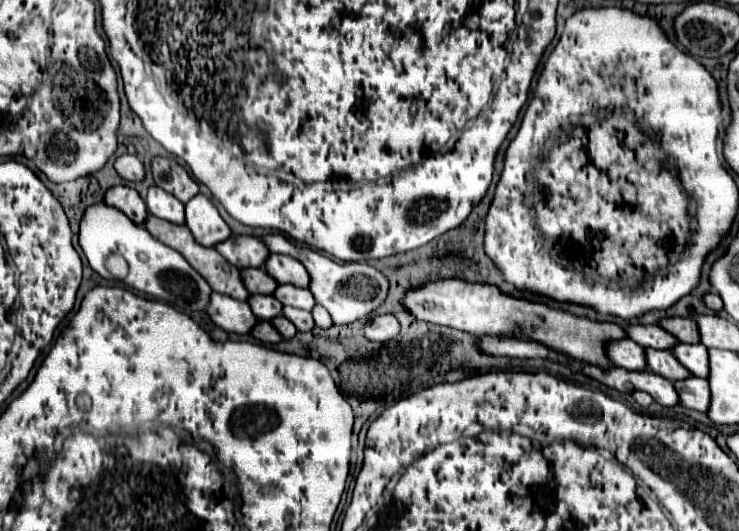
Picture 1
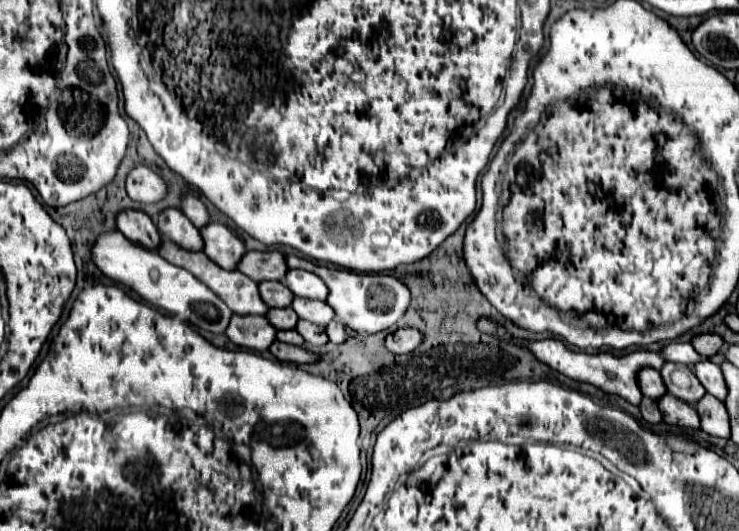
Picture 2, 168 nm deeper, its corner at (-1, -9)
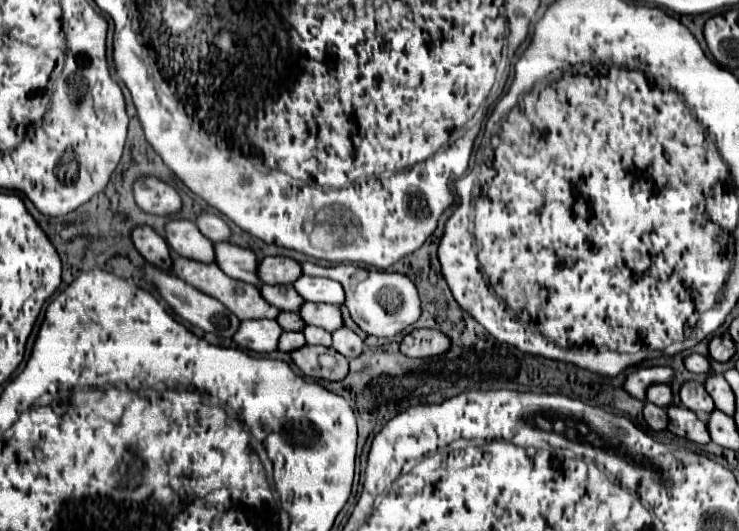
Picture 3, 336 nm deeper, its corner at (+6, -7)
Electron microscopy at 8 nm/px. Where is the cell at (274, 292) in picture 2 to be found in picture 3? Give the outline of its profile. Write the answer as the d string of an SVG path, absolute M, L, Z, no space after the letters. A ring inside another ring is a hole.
M262 286L260 288L262 298L270 304L274 304L282 312L300 312L304 300L294 290L294 286Z

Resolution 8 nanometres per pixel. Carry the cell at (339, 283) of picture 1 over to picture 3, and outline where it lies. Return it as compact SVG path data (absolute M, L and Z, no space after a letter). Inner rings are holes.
M304 262L302 272L308 276L324 276L324 278L340 282L346 292L346 306L350 310L350 316L366 334L372 334L378 338L394 338L396 334L412 328L420 320L422 308L420 308L416 286L404 274L364 268L358 264L318 266L312 262Z

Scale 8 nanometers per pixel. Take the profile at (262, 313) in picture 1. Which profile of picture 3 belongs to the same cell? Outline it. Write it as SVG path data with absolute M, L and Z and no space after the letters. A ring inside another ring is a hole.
M282 312L278 316L278 324L282 324L284 330L290 330L290 332L300 332L306 322L300 318L300 314L294 314L294 312Z

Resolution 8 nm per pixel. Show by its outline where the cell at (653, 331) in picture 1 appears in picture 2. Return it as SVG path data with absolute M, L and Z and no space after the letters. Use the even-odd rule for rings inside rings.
M669 342L661 348L659 354L665 362L675 362L675 364L685 364L685 366L703 360L703 356L699 356L689 342Z

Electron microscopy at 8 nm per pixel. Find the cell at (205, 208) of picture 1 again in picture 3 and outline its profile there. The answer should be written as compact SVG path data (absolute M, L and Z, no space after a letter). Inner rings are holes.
M222 242L214 246L216 250L216 264L226 272L228 276L236 280L244 280L254 286L262 286L258 278L258 256L252 250L234 246L230 242Z

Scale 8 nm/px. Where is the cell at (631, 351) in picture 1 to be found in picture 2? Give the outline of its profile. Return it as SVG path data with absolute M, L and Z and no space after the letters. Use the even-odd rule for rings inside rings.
M641 368L639 374L637 374L637 384L639 384L641 392L643 392L645 396L653 398L653 400L661 398L661 396L667 392L659 370L653 370L653 368Z

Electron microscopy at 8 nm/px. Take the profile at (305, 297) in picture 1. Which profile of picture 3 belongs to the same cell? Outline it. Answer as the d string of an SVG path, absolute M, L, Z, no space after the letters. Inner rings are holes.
M306 302L306 304L302 306L300 316L302 316L302 320L304 320L306 324L320 326L320 328L324 328L324 330L330 332L330 334L344 326L340 308L338 308L338 306L330 306L330 304L314 304L314 302L310 304L310 302Z

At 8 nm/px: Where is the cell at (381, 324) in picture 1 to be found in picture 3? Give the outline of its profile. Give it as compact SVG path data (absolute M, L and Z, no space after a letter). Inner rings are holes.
M412 330L402 344L400 350L410 356L410 358L430 358L430 356L440 356L446 354L452 346L452 340L440 332L440 330Z

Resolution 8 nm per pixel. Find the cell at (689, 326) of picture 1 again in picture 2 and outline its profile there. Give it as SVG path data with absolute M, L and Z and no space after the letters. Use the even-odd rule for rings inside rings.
M697 334L691 338L691 344L703 358L711 358L713 354L717 354L721 350L723 340L717 334Z

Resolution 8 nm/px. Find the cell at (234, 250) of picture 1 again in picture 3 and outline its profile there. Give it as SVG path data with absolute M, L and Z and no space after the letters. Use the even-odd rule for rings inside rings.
M268 256L258 266L262 284L294 284L302 276L300 262L284 256Z

